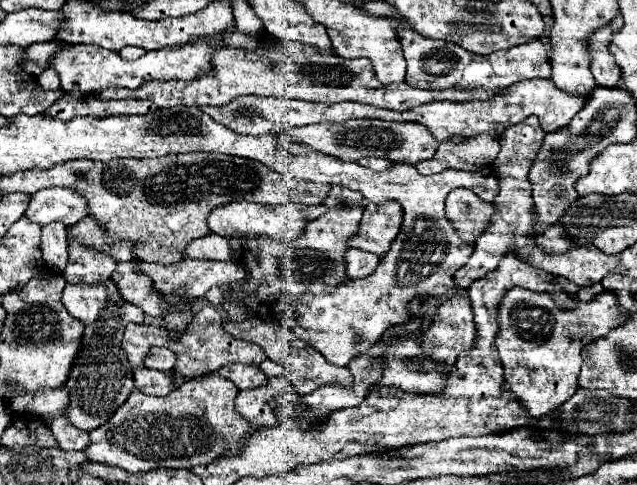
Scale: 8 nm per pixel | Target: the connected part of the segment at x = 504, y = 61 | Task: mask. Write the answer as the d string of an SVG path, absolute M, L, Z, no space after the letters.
M406 23L398 27L398 39L404 49L404 59L408 63L406 83L412 87L464 87L464 89L506 89L512 83L522 79L550 79L550 61L546 55L546 47L540 39L534 39L526 45L518 45L506 51L494 51L490 55L474 55L456 43L426 39L416 31L410 31Z

